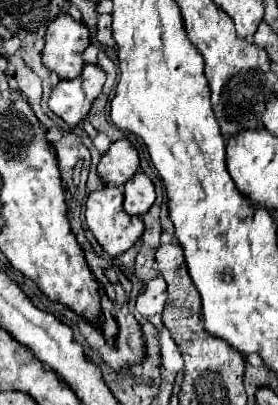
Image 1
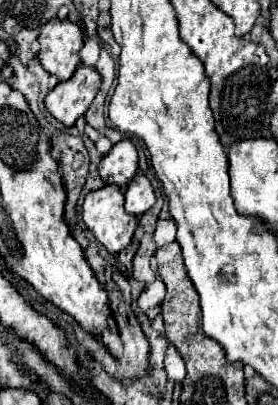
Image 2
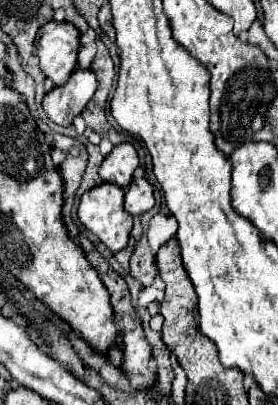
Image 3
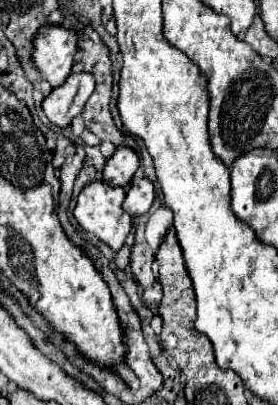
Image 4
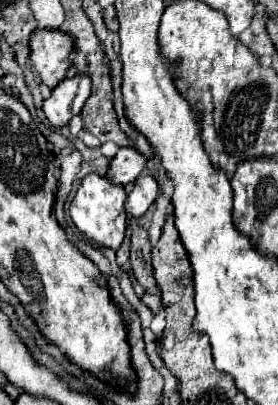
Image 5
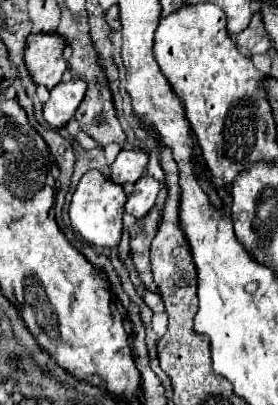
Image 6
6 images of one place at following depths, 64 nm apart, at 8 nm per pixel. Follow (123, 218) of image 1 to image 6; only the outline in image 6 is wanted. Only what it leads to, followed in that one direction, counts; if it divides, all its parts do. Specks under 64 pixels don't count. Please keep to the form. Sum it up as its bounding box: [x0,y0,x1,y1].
[68,170,126,248]

